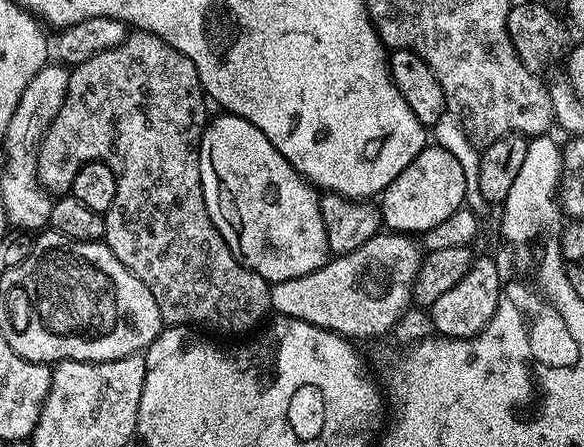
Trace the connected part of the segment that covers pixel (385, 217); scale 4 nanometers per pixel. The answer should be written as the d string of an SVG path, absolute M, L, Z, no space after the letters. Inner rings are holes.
M425 145L379 196L380 218L389 232L423 233L457 214L465 206L466 193L466 177L457 158L440 146Z

